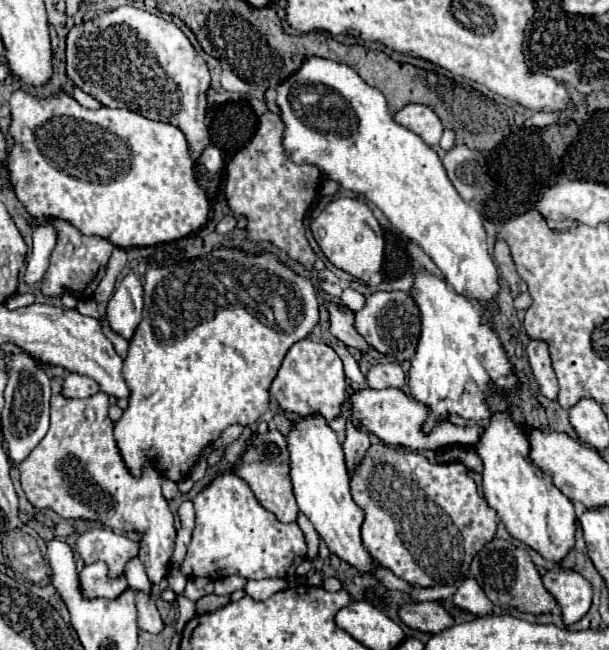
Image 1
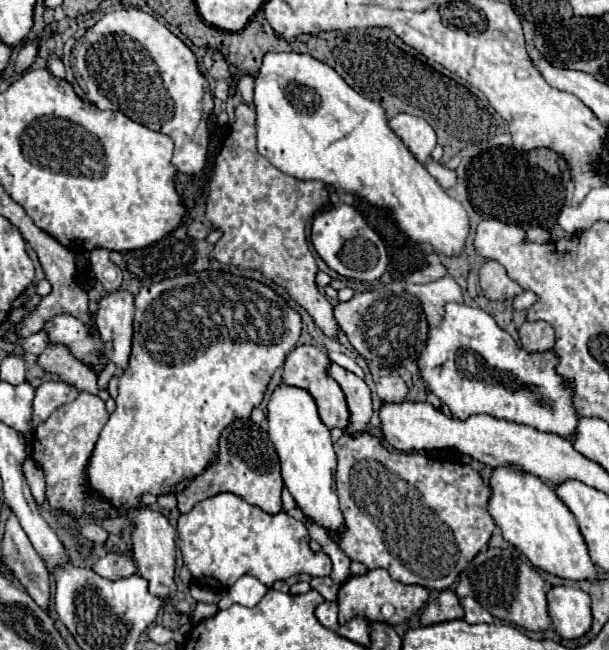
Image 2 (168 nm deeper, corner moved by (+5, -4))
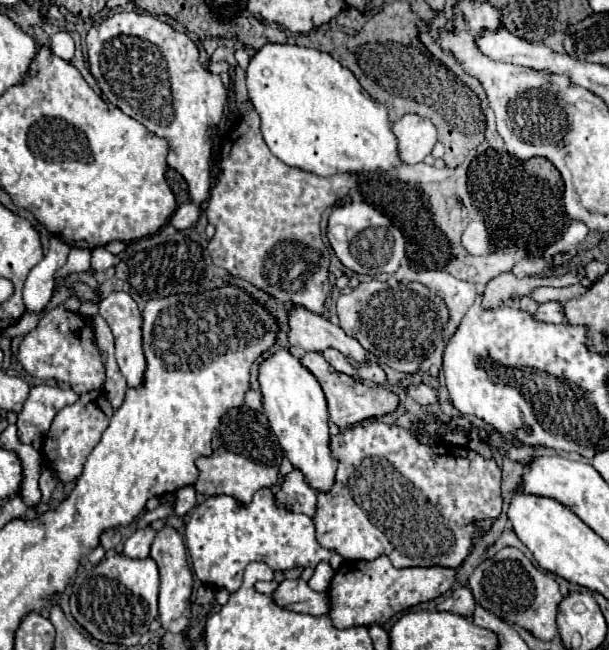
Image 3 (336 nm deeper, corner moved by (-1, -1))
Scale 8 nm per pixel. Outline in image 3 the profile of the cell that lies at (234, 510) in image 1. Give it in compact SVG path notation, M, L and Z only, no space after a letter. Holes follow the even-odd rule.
M272 489L254 493L252 503L238 503L230 495L208 497L190 511L185 523L184 542L194 563L196 577L208 587L224 587L230 593L242 585L244 569L254 563L266 563L272 571L288 571L294 567L316 567L326 561L334 571L344 563L336 551L326 551L316 541L316 527L308 515L290 511L276 501Z

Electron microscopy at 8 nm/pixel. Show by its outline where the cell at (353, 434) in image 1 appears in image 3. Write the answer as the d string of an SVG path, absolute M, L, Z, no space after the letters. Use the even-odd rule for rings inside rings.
M330 349L330 351L324 351L324 357L326 357L326 361L336 369L336 371L340 371L340 373L346 373L346 375L350 375L350 377L354 377L354 379L358 379L358 369L340 353L340 351L334 351L334 349Z

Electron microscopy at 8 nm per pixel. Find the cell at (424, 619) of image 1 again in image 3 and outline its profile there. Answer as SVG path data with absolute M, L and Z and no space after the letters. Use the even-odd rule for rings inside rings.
M458 587L450 593L450 597L446 597L442 603L438 603L438 611L450 611L450 613L456 613L456 615L462 615L462 617L468 617L472 615L474 611L474 597L470 593L468 587Z

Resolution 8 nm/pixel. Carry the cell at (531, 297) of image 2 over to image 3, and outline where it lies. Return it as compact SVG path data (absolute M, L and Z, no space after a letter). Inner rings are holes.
M588 279L576 283L576 285L570 285L570 287L562 287L562 289L554 289L554 287L538 287L532 291L532 299L536 303L546 303L546 301L566 301L566 299L572 299L572 297L578 297L582 295L592 283Z

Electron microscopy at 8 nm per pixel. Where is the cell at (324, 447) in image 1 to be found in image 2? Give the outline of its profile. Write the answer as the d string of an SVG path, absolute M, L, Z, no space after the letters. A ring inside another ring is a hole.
M280 384L268 400L268 436L282 464L282 478L294 496L298 508L326 530L344 530L344 518L334 490L336 452L332 448L330 430L322 424L316 402L304 388Z

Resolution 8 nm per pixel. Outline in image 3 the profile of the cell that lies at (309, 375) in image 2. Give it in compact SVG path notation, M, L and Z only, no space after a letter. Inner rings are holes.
M308 351L308 353L304 353L304 357L300 361L322 385L326 401L328 401L330 421L336 423L338 427L350 427L350 425L356 425L356 423L360 423L364 419L370 419L370 417L382 417L382 415L394 411L396 405L398 405L398 395L396 393L386 391L386 389L372 389L372 387L364 385L362 381L358 381L350 375L342 375L342 373L334 371L334 367L330 367L330 363L326 363L322 353Z

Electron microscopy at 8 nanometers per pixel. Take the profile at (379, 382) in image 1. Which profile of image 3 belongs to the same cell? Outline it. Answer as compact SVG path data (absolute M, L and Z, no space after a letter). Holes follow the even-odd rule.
M412 383L412 385L406 389L406 393L408 393L416 403L420 403L420 405L432 405L432 403L436 403L436 393L434 393L434 389L428 387L428 385L424 385L424 383Z

